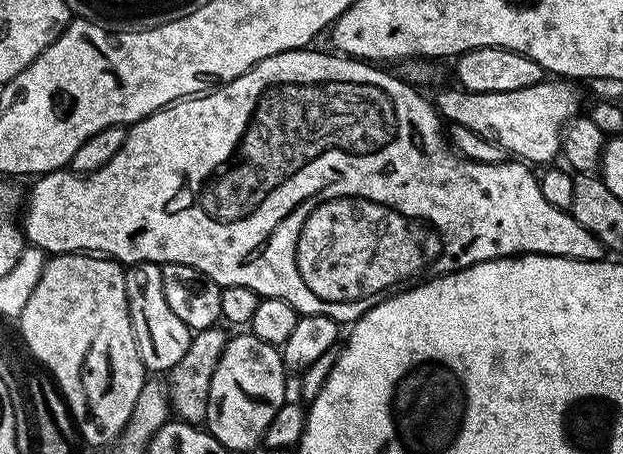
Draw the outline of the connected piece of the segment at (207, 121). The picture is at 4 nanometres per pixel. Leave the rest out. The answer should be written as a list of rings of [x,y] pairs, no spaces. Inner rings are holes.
[[[313,49],[277,51],[271,57],[260,59],[255,66],[245,68],[245,72],[242,75],[232,76],[228,83],[214,86],[204,93],[194,94],[192,97],[174,102],[172,105],[166,105],[158,109],[154,115],[144,116],[139,122],[132,124],[126,130],[125,140],[119,149],[119,153],[115,153],[115,157],[111,157],[111,161],[107,161],[107,165],[103,165],[103,169],[99,169],[95,173],[79,175],[72,169],[62,169],[59,171],[47,171],[44,175],[36,176],[32,180],[33,188],[30,189],[29,195],[27,191],[27,198],[23,203],[23,234],[26,240],[32,246],[48,253],[50,256],[96,253],[102,257],[115,259],[122,265],[132,265],[134,263],[155,263],[158,265],[178,263],[179,265],[191,265],[191,269],[199,269],[199,273],[211,277],[211,281],[218,283],[221,288],[230,287],[231,285],[243,285],[246,289],[255,289],[255,293],[264,298],[287,301],[287,305],[294,307],[298,316],[322,314],[323,317],[333,318],[340,325],[349,325],[360,319],[365,312],[370,311],[379,302],[378,296],[409,281],[404,281],[404,279],[409,279],[412,275],[421,275],[417,277],[449,275],[453,271],[471,266],[472,263],[486,263],[488,259],[507,259],[514,255],[554,255],[555,257],[567,257],[568,259],[578,259],[579,261],[601,261],[606,258],[607,252],[605,246],[594,235],[587,233],[587,229],[583,229],[583,225],[579,225],[579,221],[575,221],[575,217],[569,214],[568,211],[555,209],[555,205],[551,205],[551,201],[547,201],[547,197],[543,197],[543,189],[541,188],[539,179],[533,175],[533,167],[530,164],[524,161],[509,161],[513,163],[480,163],[477,159],[464,159],[463,156],[456,155],[445,144],[445,135],[441,132],[443,120],[437,114],[436,106],[430,100],[428,103],[417,92],[420,90],[416,86],[406,83],[404,79],[398,77],[396,74],[393,74],[394,76],[388,75],[387,72],[381,71],[385,69],[374,65],[372,62],[351,59],[340,53],[330,53],[328,50],[326,50],[327,52],[309,50]]]

